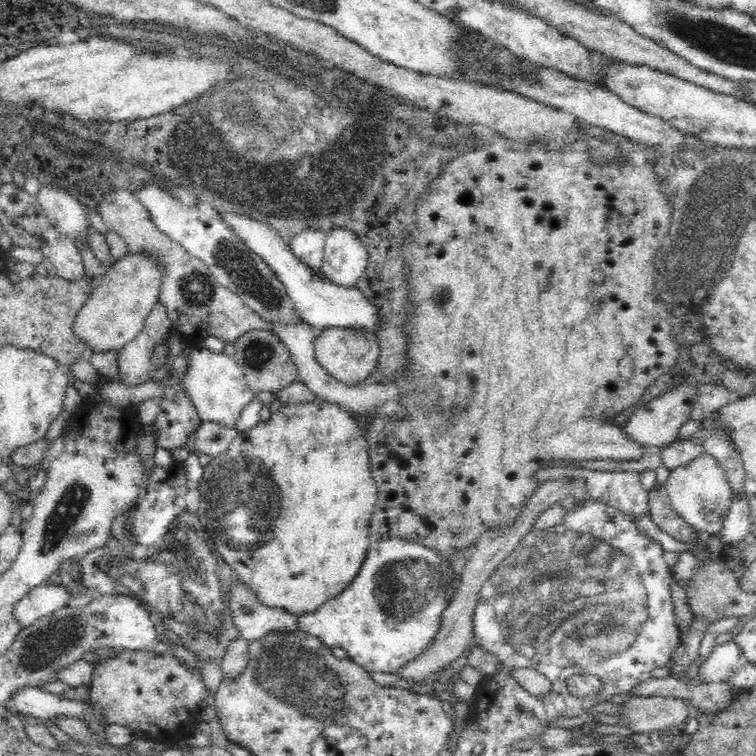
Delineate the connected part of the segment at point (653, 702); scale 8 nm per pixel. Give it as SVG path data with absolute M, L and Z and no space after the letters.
M668 695L640 696L622 705L623 712L619 714L626 719L626 727L639 733L648 734L651 730L667 731L674 725L683 726L689 719L683 698Z

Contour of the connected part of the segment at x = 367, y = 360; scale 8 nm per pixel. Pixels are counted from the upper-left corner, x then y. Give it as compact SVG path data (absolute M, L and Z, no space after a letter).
M366 328L324 329L314 342L315 356L336 381L348 386L365 384L367 376L376 367L380 348L373 332Z

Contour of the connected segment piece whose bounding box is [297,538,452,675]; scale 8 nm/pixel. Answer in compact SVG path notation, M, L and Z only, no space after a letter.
M382 538L382 540L373 540L368 546L367 553L365 554L364 562L358 570L358 574L354 575L354 578L350 581L348 586L344 587L338 594L334 595L334 598L322 602L318 608L313 611L306 611L305 613L300 613L297 616L297 623L300 629L310 633L311 635L317 636L326 646L331 649L340 647L347 650L349 658L352 659L356 664L364 667L367 671L386 673L392 675L400 668L401 664L404 664L407 660L414 658L417 654L420 654L427 646L428 643L435 637L437 628L440 624L440 617L442 611L448 606L445 598L446 592L448 590L449 584L452 580L452 568L450 565L443 564L441 561L441 556L436 554L433 550L422 546L421 544L414 544L413 542L406 542L405 540L388 540L387 538Z

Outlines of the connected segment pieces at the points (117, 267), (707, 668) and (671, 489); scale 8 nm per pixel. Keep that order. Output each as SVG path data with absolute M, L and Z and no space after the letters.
M126 251L109 266L78 312L75 334L85 340L91 351L115 353L142 331L154 304L158 304L164 265L156 253Z
M733 637L711 650L700 669L701 682L730 681L744 662L744 653Z
M706 452L682 464L674 470L669 470L667 480L662 485L665 496L672 508L696 530L703 530L711 535L717 534L723 528L723 522L731 505L733 490L730 486L726 470Z

